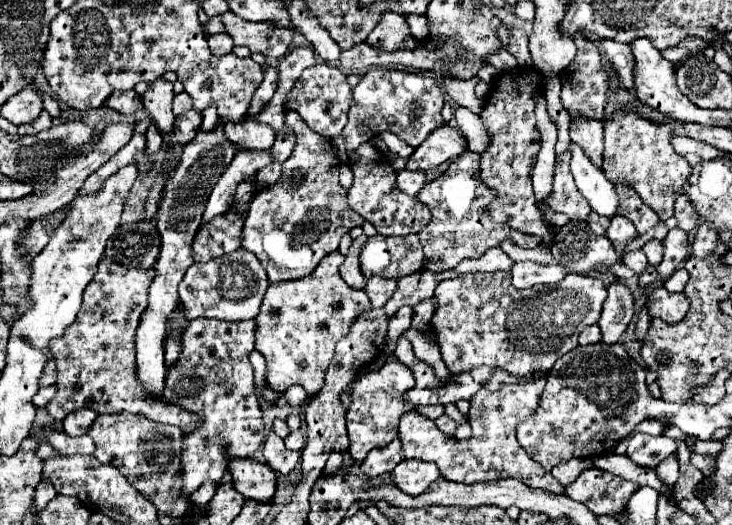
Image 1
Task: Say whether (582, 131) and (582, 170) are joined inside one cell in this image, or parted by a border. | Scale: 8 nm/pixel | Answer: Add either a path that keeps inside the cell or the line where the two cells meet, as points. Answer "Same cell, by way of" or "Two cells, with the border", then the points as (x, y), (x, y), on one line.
Two cells, with the border (572, 140), (579, 144), (580, 148), (583, 148), (588, 160), (591, 160), (592, 164), (596, 165), (596, 168), (601, 167)

